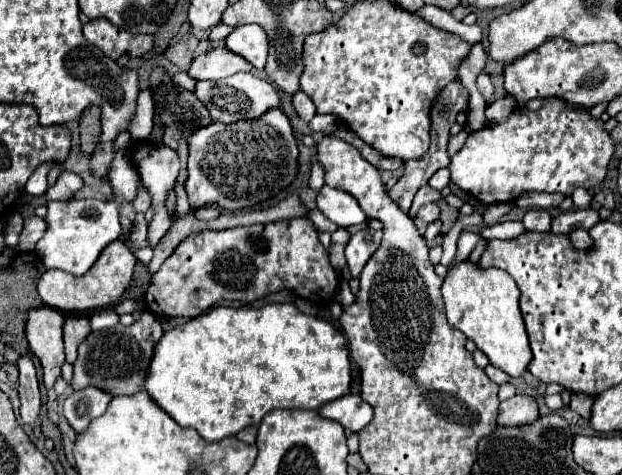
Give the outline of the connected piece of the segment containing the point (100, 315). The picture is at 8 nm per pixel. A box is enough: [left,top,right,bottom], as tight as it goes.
[90,308,118,330]

